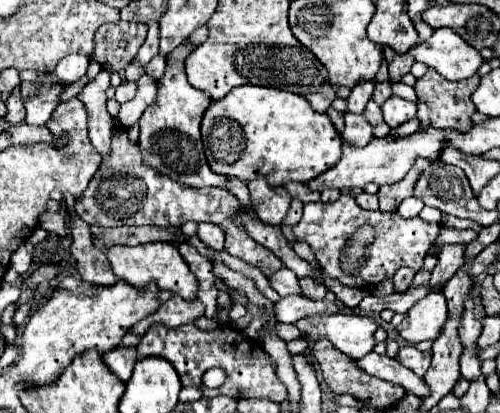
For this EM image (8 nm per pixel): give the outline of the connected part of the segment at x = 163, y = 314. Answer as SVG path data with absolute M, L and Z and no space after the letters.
M172 296L168 302L164 302L154 314L150 314L148 318L144 318L142 322L138 322L130 332L136 336L144 336L146 330L152 324L164 324L168 328L178 328L184 326L188 322L194 322L196 318L200 318L204 314L204 306L200 300L194 302L186 302L178 296Z

